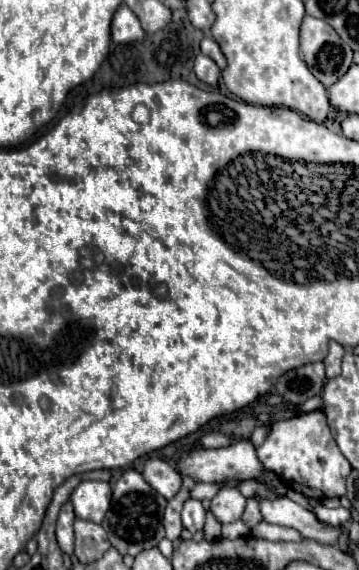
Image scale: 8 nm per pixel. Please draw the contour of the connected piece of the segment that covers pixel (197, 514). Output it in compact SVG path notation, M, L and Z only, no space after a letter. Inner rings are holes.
M187 499L185 505L183 505L183 511L181 511L181 519L183 519L183 525L185 525L191 533L203 529L205 509L203 509L201 501L197 501L197 499Z

